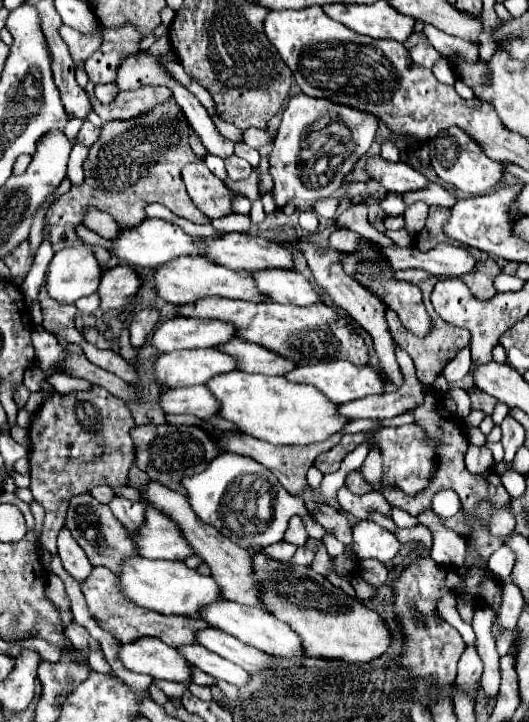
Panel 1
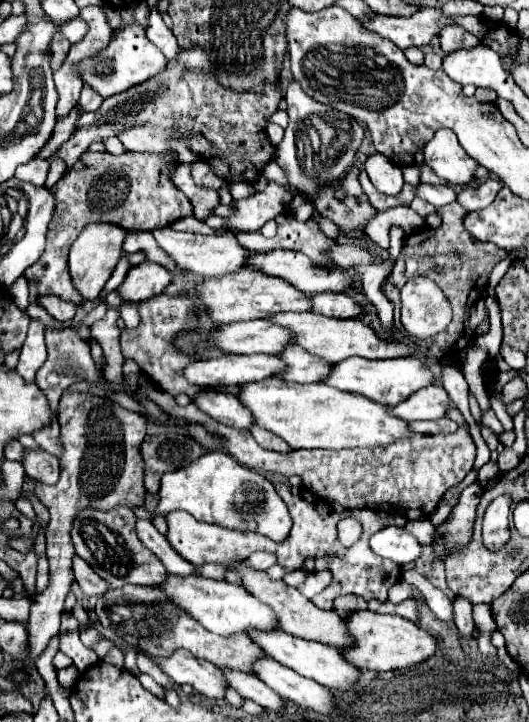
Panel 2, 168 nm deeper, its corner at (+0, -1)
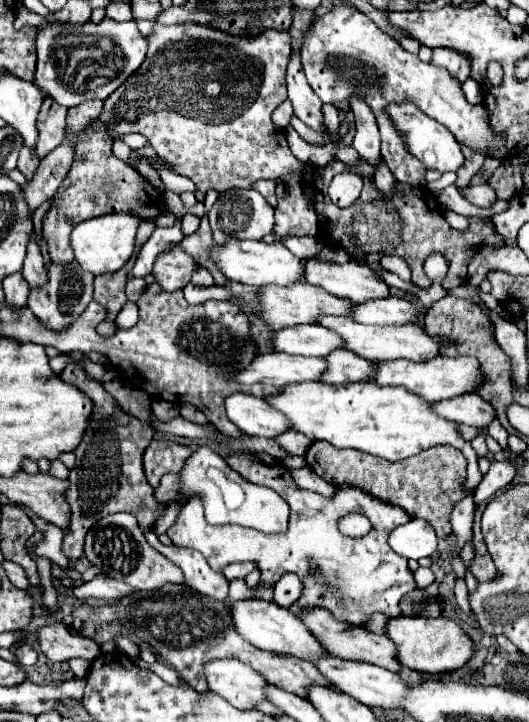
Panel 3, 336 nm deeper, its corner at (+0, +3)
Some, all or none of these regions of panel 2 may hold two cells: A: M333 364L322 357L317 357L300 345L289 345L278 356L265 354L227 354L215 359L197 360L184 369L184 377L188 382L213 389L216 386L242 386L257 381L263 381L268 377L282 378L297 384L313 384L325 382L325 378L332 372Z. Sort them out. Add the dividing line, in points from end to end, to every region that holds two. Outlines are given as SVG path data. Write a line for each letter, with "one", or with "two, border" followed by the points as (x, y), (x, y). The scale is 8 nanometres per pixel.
A: two, border (276, 356), (286, 364), (285, 370), (276, 375)

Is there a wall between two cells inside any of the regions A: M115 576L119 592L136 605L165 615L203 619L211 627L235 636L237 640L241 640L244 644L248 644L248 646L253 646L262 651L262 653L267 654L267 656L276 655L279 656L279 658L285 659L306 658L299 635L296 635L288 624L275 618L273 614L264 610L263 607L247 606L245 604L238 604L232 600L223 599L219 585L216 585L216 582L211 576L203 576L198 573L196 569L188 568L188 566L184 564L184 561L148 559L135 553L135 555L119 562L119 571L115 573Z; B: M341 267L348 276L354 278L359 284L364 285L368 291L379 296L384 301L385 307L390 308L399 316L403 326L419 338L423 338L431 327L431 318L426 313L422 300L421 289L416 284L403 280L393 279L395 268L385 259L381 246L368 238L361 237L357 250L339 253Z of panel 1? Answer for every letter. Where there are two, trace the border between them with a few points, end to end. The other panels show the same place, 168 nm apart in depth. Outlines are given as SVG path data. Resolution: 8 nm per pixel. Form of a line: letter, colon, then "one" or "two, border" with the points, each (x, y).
A: two, border (221, 597), (201, 606), (198, 609), (197, 617)
B: one

